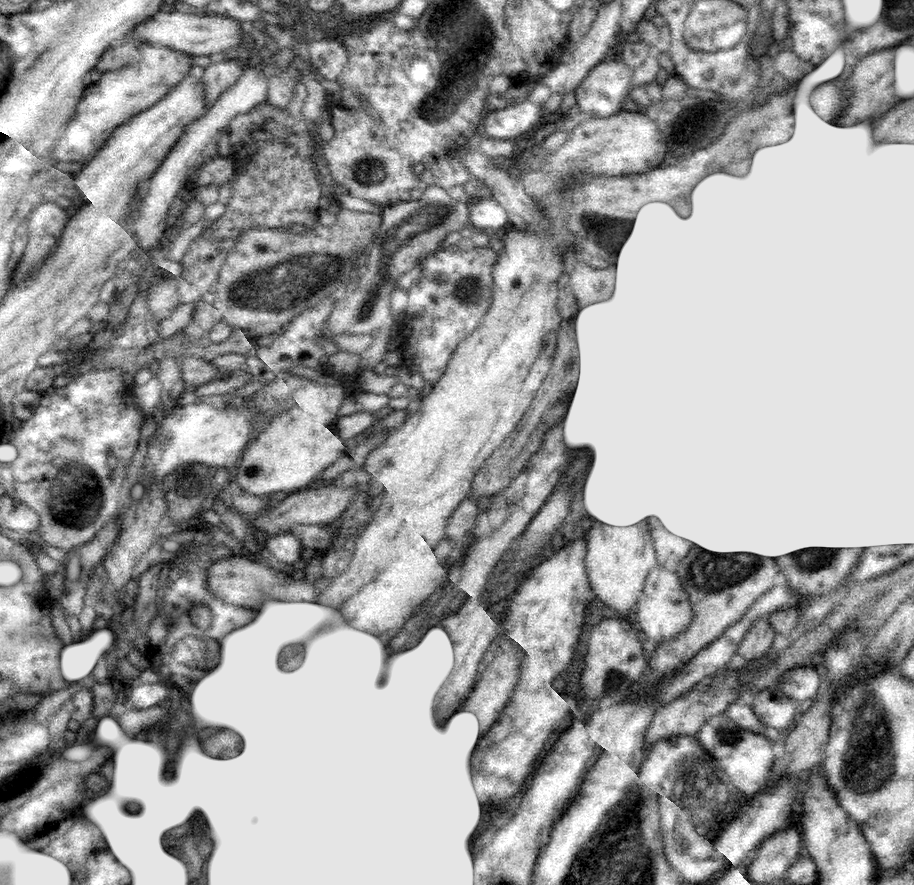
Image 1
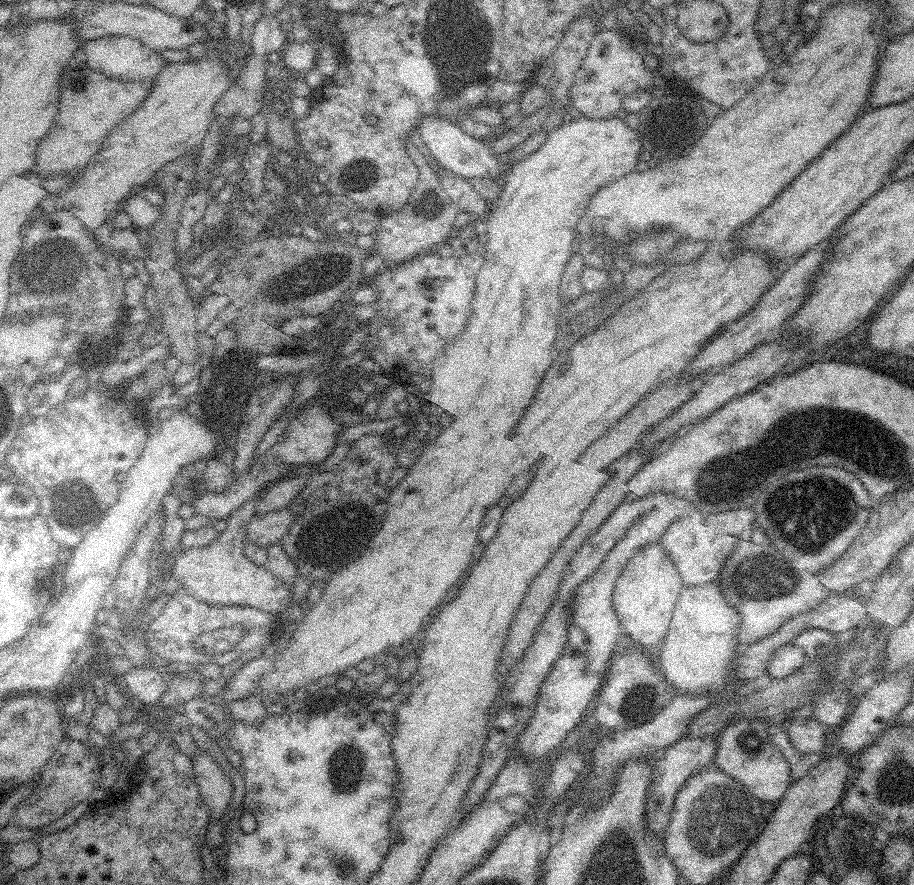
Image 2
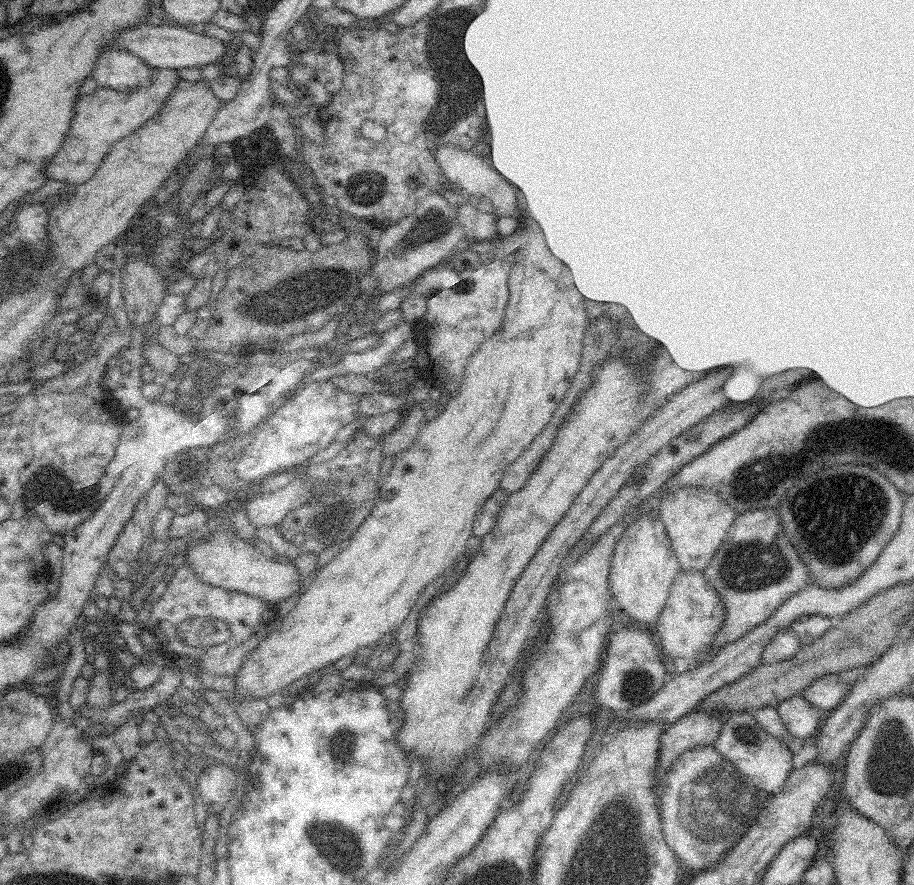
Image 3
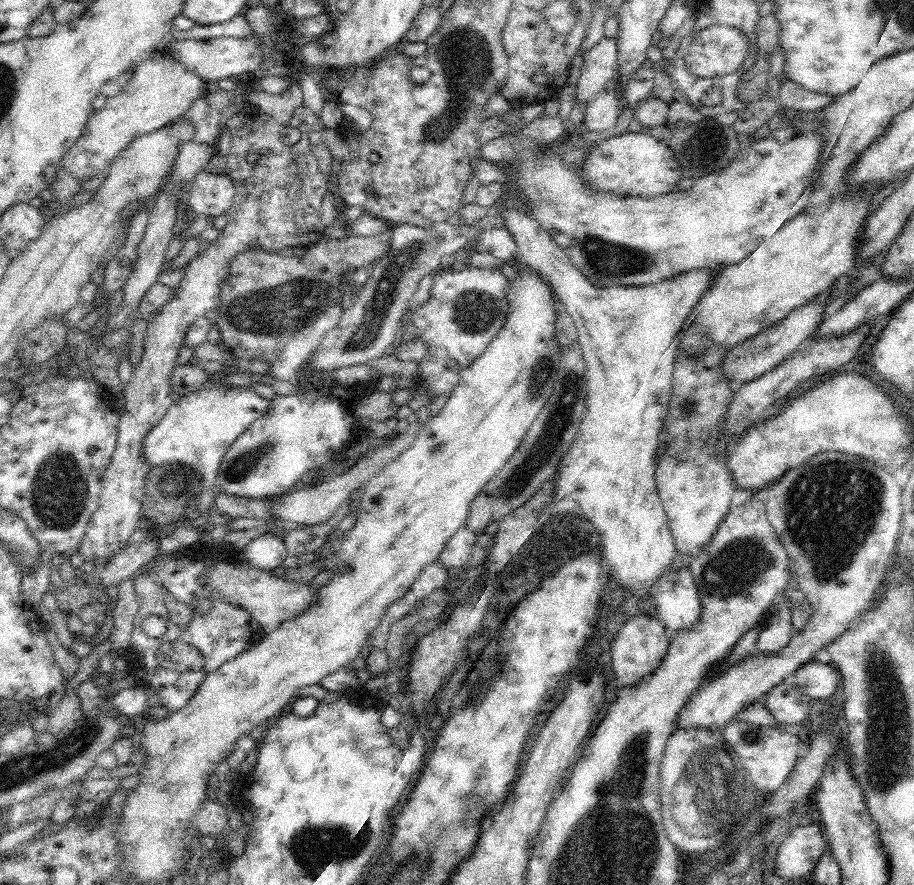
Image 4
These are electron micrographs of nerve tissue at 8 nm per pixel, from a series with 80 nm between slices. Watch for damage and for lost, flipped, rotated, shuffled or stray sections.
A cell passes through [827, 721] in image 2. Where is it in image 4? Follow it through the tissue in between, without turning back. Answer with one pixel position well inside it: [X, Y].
[817, 680]

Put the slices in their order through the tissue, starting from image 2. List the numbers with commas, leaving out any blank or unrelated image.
2, 3, 1, 4

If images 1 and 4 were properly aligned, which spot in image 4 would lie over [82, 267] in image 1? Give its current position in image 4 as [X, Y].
[63, 269]

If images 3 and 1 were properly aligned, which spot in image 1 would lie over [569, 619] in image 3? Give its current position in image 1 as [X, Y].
[546, 615]

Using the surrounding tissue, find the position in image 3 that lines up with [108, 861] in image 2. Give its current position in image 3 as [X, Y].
[103, 846]

